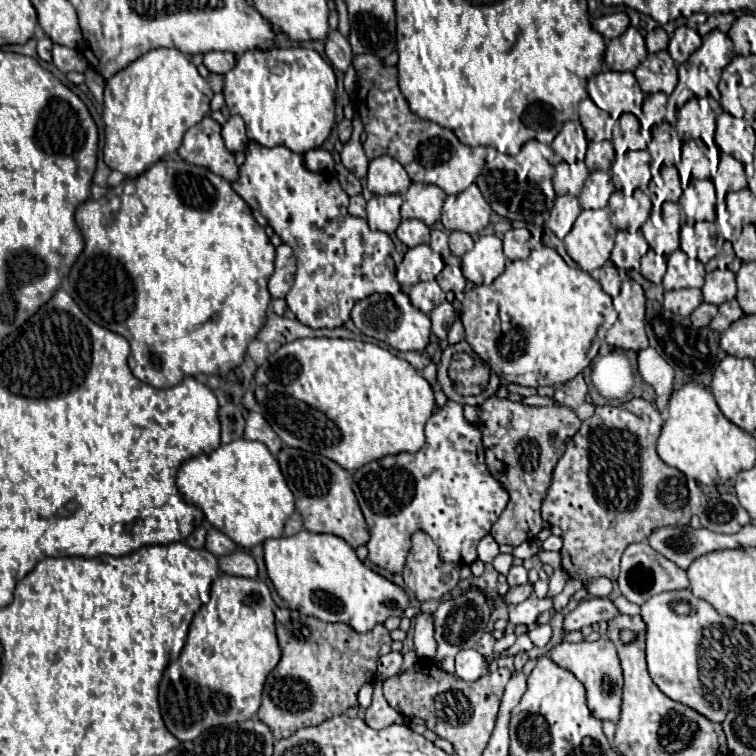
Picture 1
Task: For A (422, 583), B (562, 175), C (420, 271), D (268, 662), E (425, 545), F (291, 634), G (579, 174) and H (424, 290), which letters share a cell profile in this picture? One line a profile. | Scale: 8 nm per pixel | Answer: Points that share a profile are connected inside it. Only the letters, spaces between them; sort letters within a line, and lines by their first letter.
A E
B G
C
D
F
H

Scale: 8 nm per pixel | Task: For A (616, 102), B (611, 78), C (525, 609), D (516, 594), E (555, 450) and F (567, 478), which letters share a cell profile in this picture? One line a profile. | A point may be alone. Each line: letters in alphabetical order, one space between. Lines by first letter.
A B
C
D
E
F

